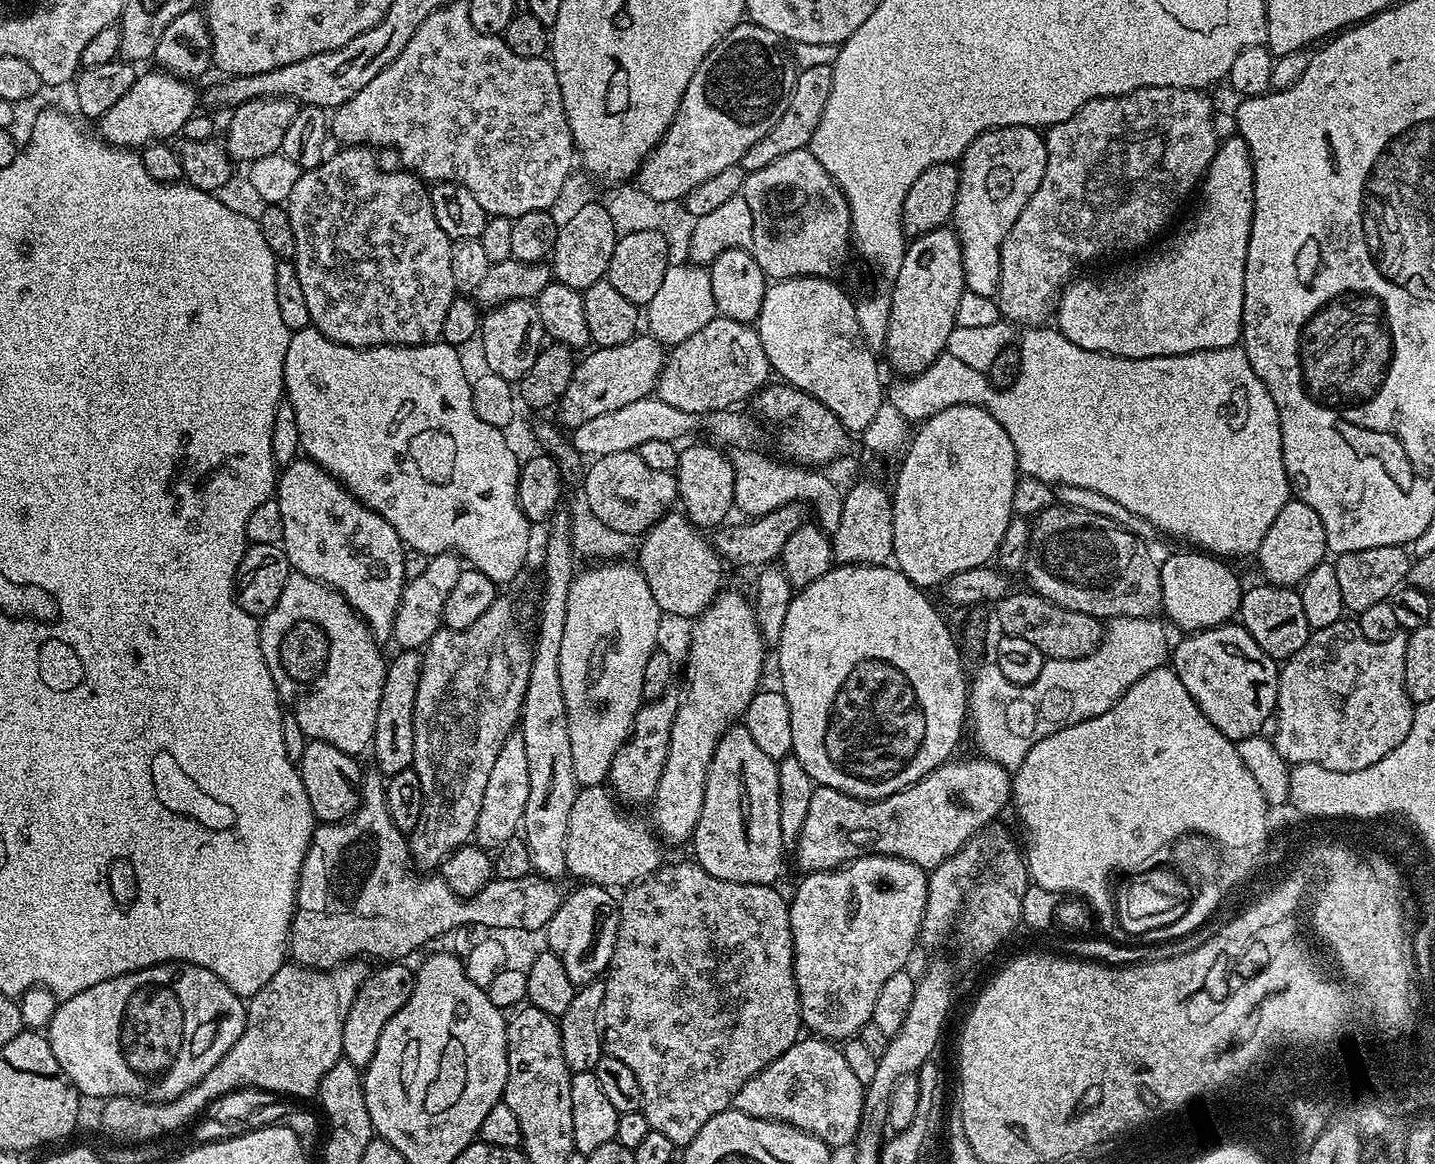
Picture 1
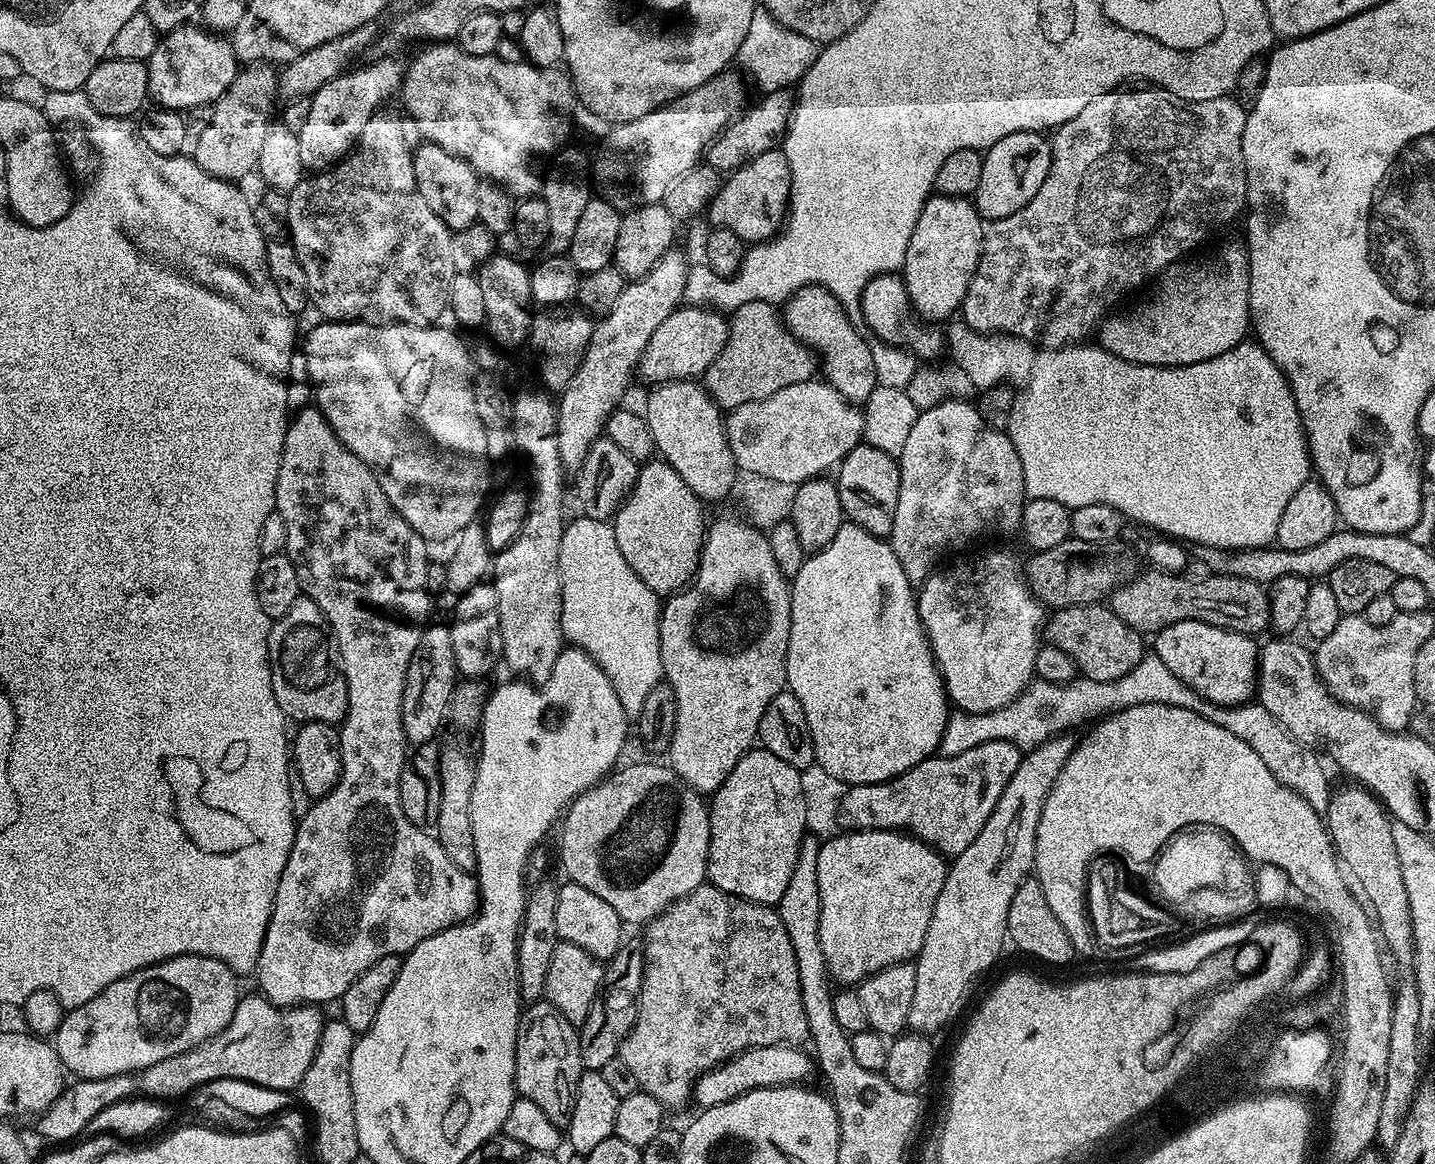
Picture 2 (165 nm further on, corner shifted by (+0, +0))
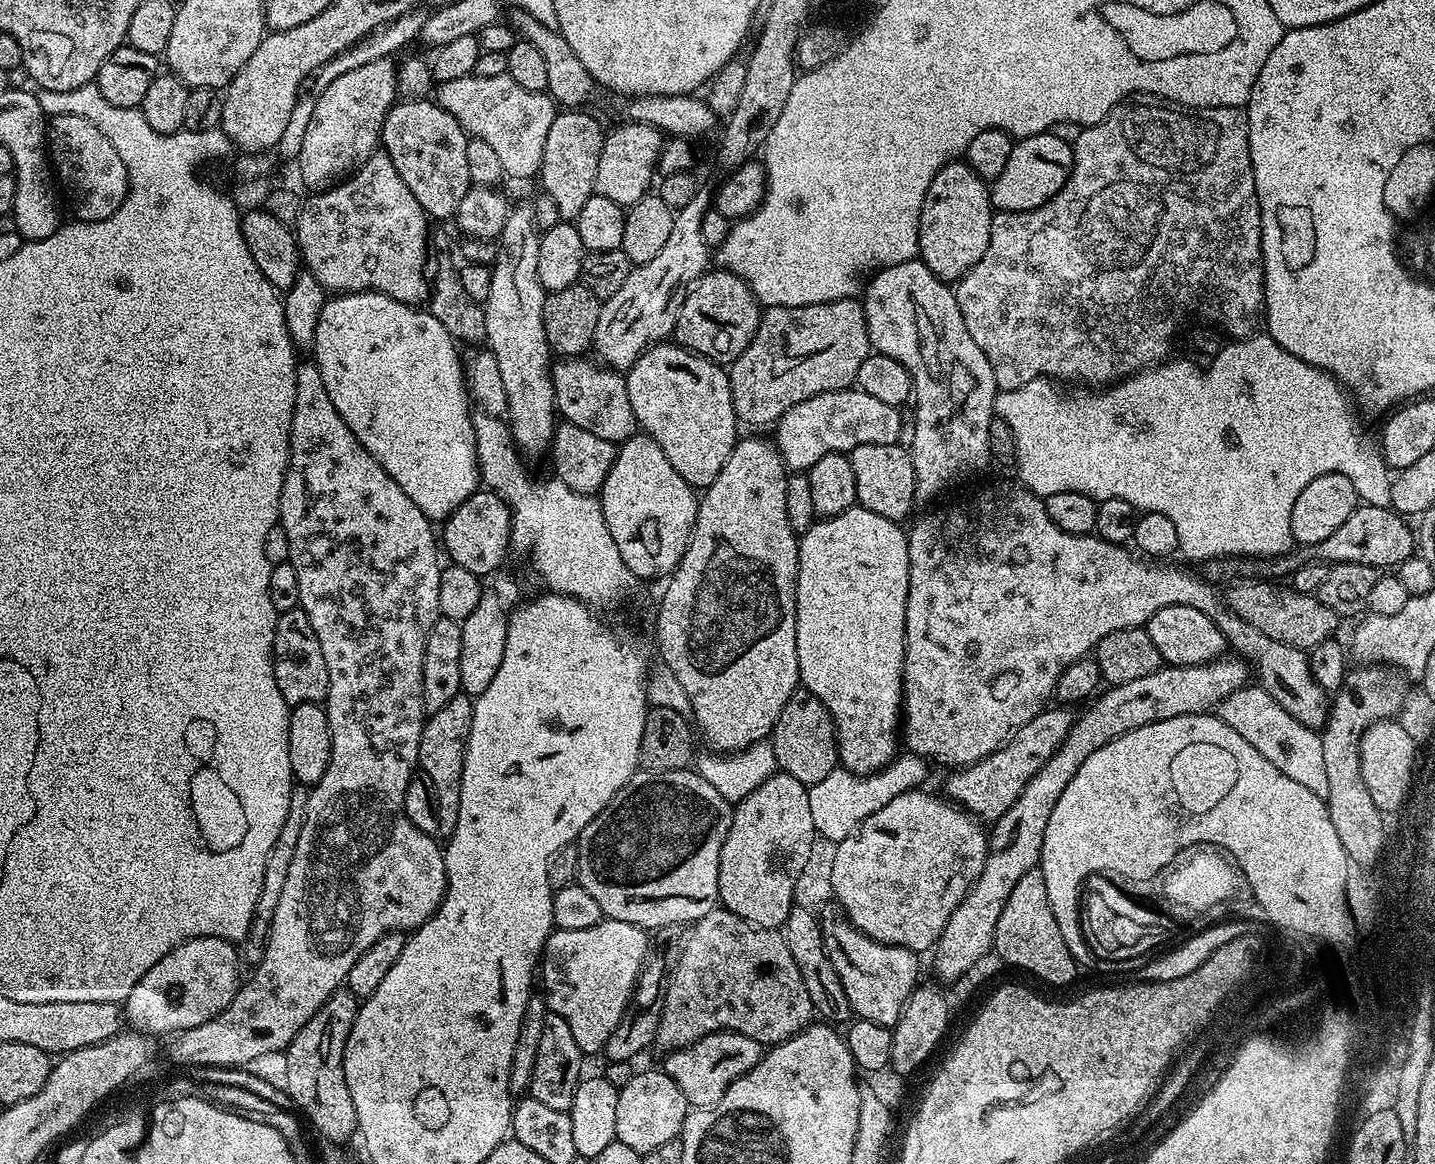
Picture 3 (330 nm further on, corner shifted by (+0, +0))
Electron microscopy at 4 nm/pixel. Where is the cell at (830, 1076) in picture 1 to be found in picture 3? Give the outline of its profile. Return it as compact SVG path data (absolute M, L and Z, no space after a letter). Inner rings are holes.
M715 1032L690 1046L667 1053L663 1057L662 1071L674 1078L674 1082L678 1082L678 1088L682 1090L682 1094L686 1094L693 1109L705 1108L714 1106L739 1076L754 1070L765 1051L765 1045L754 1042L754 1038L746 1038L746 1034Z

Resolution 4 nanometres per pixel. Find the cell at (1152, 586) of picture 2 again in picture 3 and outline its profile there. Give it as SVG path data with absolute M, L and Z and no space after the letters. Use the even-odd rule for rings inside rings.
M1240 582L1237 588L1226 592L1228 609L1238 618L1246 618L1254 630L1262 630L1266 638L1274 642L1282 642L1286 646L1294 646L1310 650L1321 644L1323 640L1333 639L1338 623L1336 613L1331 612L1315 595L1307 592L1295 592L1290 586L1280 589L1276 582Z

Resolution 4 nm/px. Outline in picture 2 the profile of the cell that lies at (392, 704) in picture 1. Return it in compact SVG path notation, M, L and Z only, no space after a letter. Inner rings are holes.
M429 623L420 635L414 658L410 658L410 666L406 670L406 686L402 694L402 730L409 745L428 744L439 734L440 723L446 720L452 693L457 687L458 673L454 642L450 642L450 627Z

